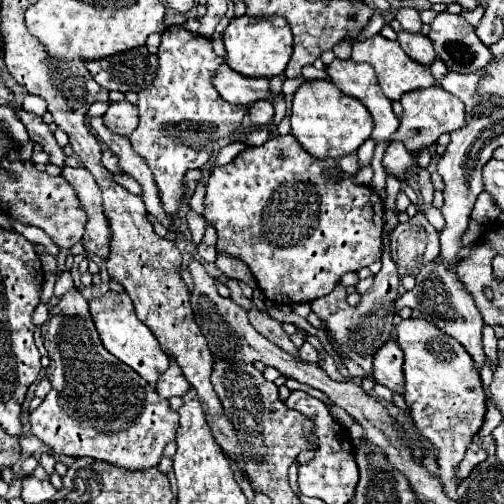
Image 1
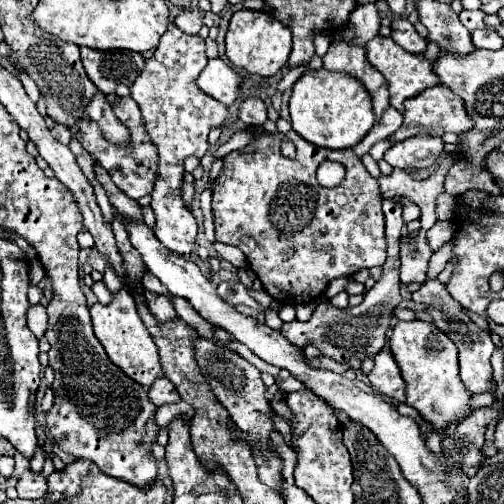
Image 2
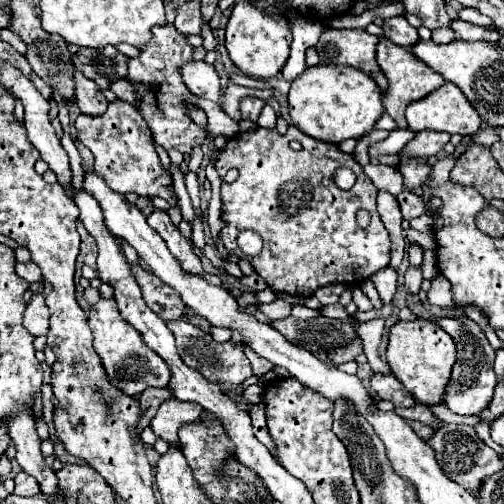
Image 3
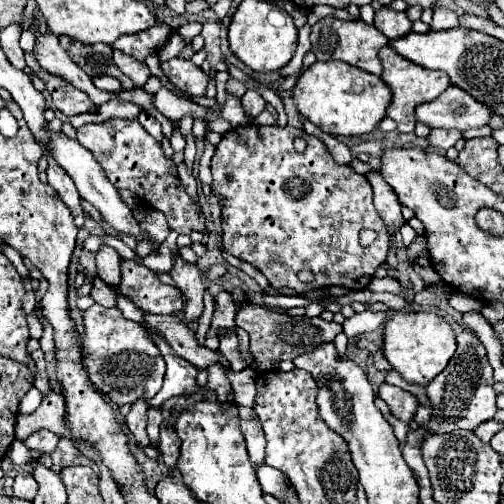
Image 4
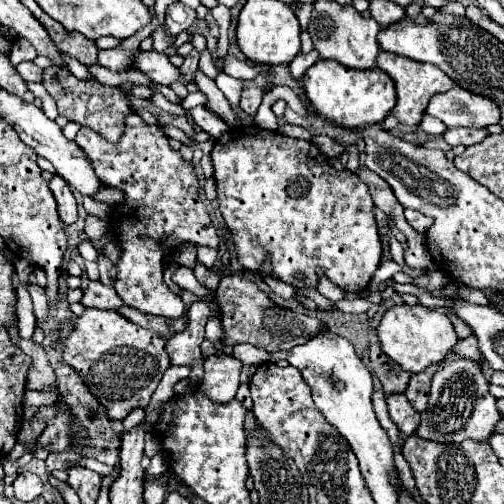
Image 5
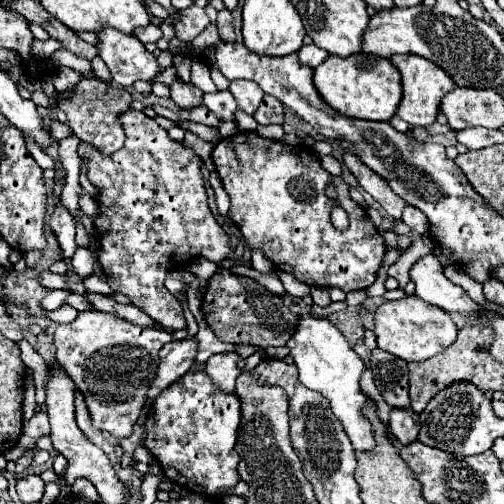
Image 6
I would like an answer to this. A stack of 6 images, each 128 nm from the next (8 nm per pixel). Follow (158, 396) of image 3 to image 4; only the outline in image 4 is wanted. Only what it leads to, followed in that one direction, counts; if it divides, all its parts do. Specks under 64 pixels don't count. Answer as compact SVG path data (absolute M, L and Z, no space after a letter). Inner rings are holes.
M138 400L136 404L132 404L132 410L126 416L126 426L136 438L136 446L140 448L146 448L150 444L150 438L146 434L146 412L148 412L148 402Z

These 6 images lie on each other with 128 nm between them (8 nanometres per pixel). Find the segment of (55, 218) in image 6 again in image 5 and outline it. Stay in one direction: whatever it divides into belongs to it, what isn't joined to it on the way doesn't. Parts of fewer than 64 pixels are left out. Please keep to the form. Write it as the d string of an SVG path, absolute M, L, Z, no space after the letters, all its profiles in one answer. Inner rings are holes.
M54 176L54 178L50 180L50 190L52 190L54 198L56 198L60 220L62 220L66 226L74 224L74 222L78 220L76 198L72 196L72 192L70 192L70 188L68 188L66 180L64 180L64 178L60 178L60 176Z

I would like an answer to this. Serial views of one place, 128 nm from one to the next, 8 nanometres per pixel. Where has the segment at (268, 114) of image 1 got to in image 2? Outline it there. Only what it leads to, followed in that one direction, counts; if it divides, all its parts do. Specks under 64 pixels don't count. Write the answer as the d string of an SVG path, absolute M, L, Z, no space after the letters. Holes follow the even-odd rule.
M246 98L242 104L240 104L240 110L238 110L238 118L246 124L246 126L260 126L268 120L266 116L266 104L260 100L260 98Z

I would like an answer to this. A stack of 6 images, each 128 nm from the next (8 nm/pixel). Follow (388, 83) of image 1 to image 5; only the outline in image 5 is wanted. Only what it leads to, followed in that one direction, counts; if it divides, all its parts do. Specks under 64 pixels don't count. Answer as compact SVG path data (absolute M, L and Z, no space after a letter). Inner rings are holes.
M380 52L378 54L378 66L388 72L392 76L392 80L396 82L396 94L398 94L398 102L392 110L392 114L400 120L400 124L408 124L408 126L418 126L422 122L422 116L426 114L426 106L428 100L434 94L446 92L454 86L454 82L436 66L430 64L420 64L414 60L408 60L404 56L398 54L390 54L390 52Z

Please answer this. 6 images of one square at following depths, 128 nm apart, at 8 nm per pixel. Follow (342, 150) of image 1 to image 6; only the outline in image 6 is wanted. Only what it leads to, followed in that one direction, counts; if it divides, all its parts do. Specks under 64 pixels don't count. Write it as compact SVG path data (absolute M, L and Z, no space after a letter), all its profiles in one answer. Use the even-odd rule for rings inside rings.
M358 52L356 56L340 58L328 56L324 64L314 70L314 84L320 96L338 112L364 120L390 120L402 98L400 72L390 58Z

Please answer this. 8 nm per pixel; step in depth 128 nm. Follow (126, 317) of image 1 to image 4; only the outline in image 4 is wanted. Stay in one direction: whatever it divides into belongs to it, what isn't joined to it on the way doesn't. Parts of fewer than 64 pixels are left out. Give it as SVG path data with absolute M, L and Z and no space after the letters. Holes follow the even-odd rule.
M100 304L90 306L82 318L84 368L88 370L90 382L116 406L134 404L140 398L150 400L156 396L156 392L160 392L160 384L164 382L164 358L156 352L156 344L152 344L152 338L144 332L144 328L140 328L140 324L132 324L132 320L124 320L118 308L104 308Z

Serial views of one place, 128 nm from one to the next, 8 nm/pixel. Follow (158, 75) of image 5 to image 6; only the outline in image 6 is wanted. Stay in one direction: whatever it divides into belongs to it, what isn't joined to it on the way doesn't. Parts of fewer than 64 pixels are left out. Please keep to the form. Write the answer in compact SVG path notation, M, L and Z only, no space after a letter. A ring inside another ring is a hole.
M114 28L98 32L98 56L112 72L112 80L121 87L131 87L136 80L152 82L158 74L156 58L144 50L144 44L134 34L122 34Z

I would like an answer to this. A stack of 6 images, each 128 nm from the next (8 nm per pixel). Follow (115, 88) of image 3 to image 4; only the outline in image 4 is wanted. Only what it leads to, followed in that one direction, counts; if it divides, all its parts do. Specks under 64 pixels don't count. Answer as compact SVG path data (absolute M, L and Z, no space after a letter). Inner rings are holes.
M96 76L96 78L92 78L92 82L100 90L116 90L116 88L120 90L120 82L112 76ZM146 111L138 115L138 120L144 129L161 144L163 140L161 124Z

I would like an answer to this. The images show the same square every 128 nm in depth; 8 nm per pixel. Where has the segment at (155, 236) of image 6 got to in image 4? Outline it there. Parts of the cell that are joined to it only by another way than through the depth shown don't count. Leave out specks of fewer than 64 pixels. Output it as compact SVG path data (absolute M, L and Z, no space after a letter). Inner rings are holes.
M112 118L102 124L84 124L76 130L76 138L84 148L94 154L108 180L116 188L128 188L138 198L146 200L152 208L160 210L166 216L170 230L176 230L178 234L190 234L194 230L202 234L208 232L204 214L200 212L194 198L186 194L184 186L180 184L180 178L176 176L176 164L164 156L160 142L156 142L140 126L138 120ZM122 260L122 282L118 288L148 314L176 314L184 308L182 292L164 286L158 276L138 260Z

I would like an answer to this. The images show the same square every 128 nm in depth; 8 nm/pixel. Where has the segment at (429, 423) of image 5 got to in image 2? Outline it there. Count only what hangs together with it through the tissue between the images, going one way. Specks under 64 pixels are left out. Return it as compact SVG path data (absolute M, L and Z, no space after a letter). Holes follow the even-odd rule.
M426 280L422 284L422 288L418 292L412 294L414 302L422 302L430 308L430 316L432 322L444 332L448 334L448 338L456 344L458 348L458 362L460 362L460 380L464 380L464 386L468 388L470 394L482 394L490 390L490 380L492 380L492 366L490 366L490 356L494 352L494 342L490 338L490 332L480 330L470 316L466 316L460 310L460 304L456 300L450 298L448 290L444 284L440 284L438 280Z

